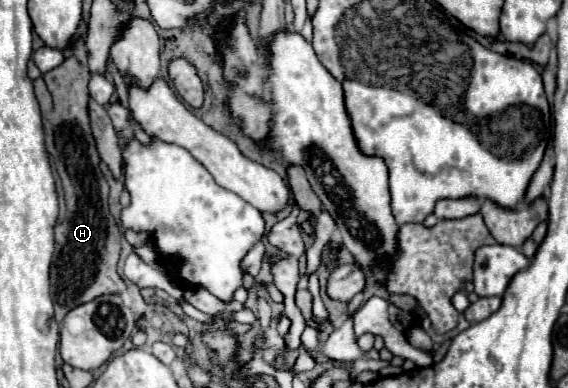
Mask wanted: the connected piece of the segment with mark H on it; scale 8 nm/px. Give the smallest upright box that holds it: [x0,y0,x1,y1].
[33,38,125,322]

